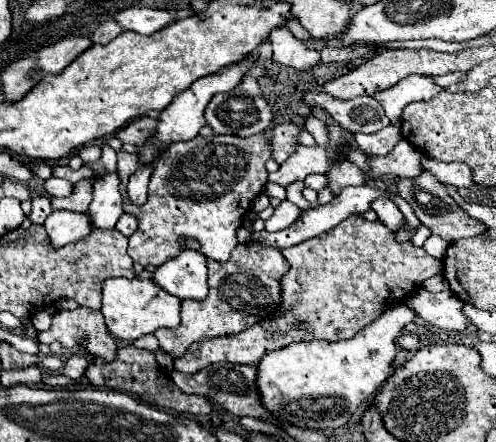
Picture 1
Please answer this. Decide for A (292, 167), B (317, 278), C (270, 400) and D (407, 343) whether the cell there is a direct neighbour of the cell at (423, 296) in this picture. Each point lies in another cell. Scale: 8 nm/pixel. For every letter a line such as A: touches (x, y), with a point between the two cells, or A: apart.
A: apart
B: touches (411, 294)
C: touches (409, 307)
D: apart

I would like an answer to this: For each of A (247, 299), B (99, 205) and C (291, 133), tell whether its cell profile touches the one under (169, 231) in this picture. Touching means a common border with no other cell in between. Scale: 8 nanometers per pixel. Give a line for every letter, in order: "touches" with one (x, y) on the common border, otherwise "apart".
A: touches (227, 259)
B: touches (120, 191)
C: touches (270, 143)

